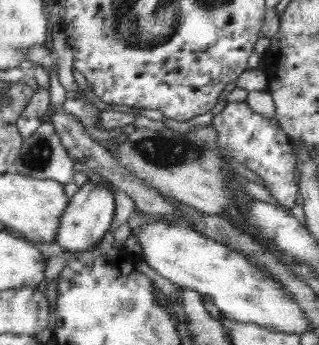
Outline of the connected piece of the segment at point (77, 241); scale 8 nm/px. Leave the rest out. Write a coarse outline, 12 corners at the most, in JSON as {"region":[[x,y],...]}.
{"region":[[88,180],[60,216],[55,243],[92,249],[114,225],[114,194]]}

